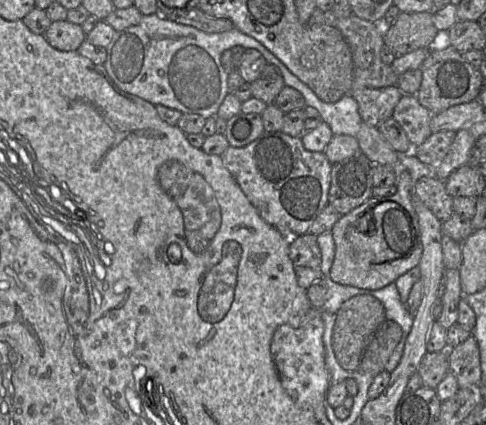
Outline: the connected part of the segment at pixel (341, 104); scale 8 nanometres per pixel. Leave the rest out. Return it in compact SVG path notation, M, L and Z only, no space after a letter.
M281 61L280 67L276 65L282 73L285 86L292 87L299 91L305 99L305 103L307 107L315 108L321 116L323 122L327 123L331 129L333 135L347 135L351 137L355 137L360 129L361 124L363 123L360 115L358 113L358 104L353 96L348 93L347 95L343 96L339 101L336 103L325 103L321 101L315 93L307 87L303 82L301 82Z

